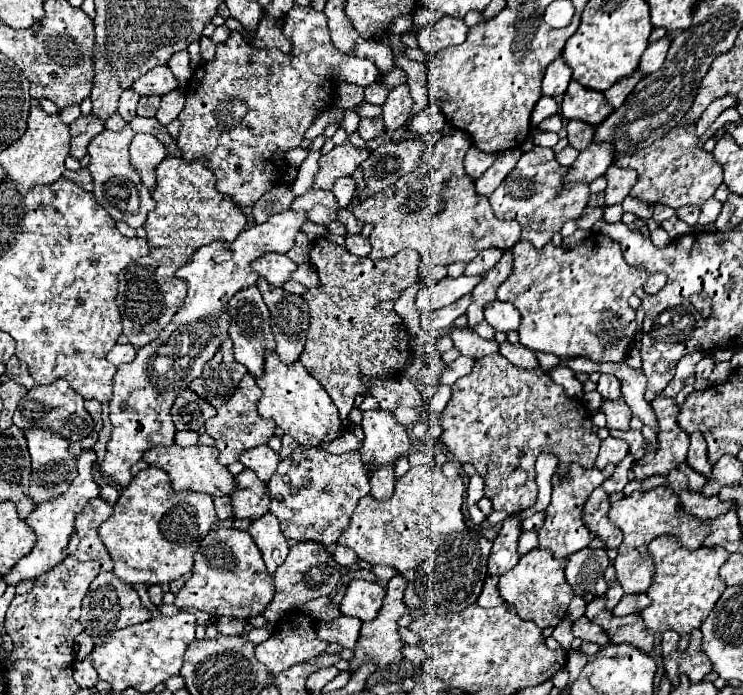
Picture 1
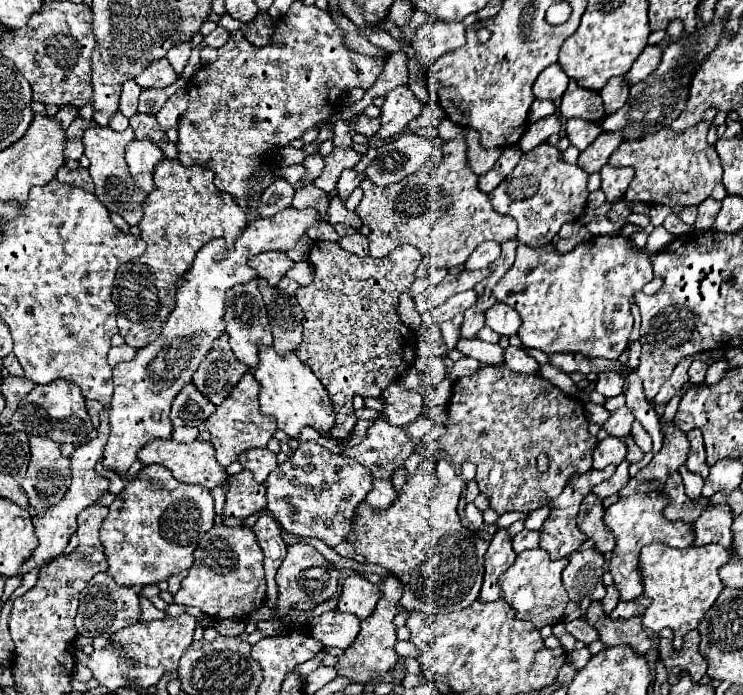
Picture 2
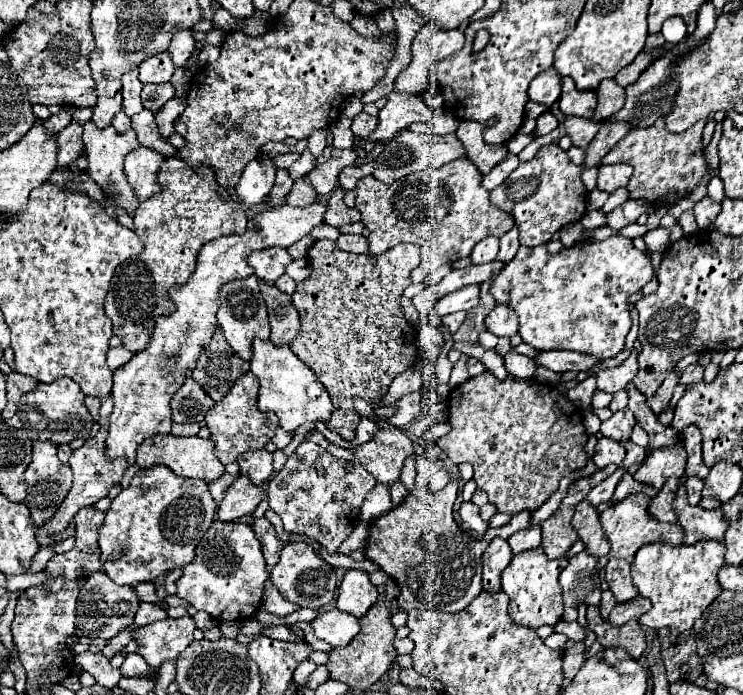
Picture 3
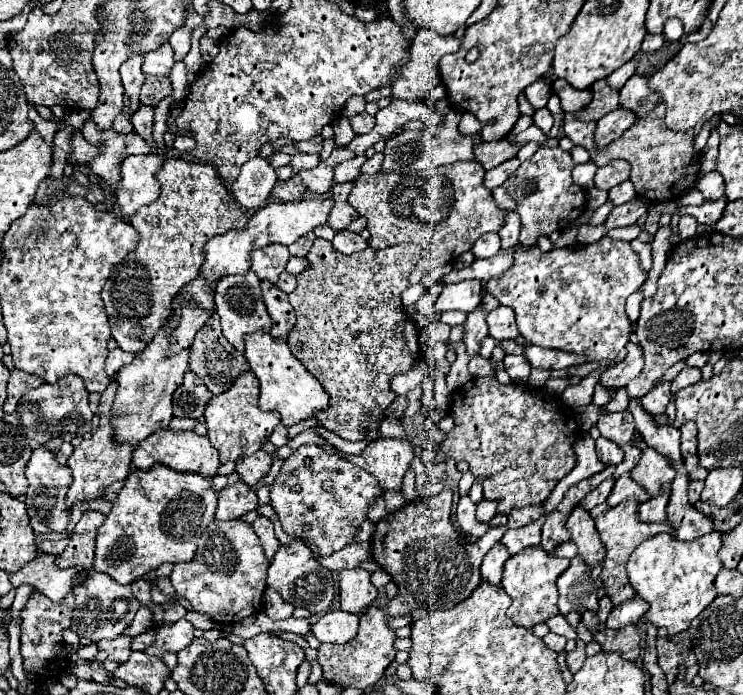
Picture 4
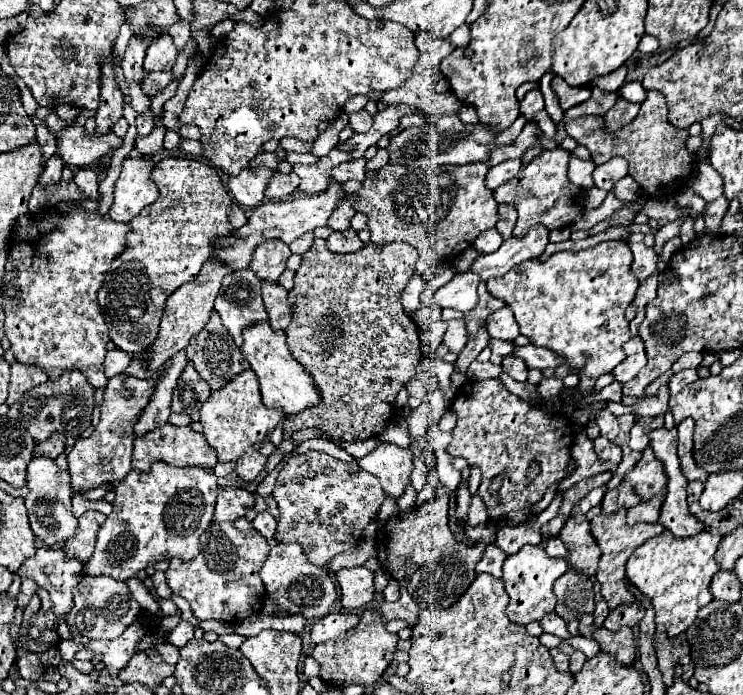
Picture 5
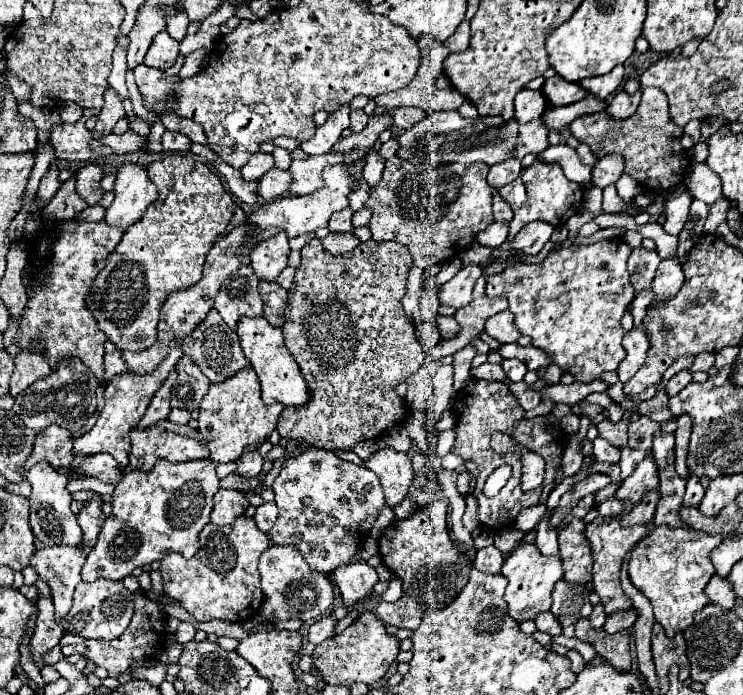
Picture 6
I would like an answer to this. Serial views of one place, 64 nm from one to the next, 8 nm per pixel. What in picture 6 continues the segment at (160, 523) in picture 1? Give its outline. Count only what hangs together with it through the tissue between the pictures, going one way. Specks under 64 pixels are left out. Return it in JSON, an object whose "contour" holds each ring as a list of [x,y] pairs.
{"contour":[[[158,460],[150,472],[128,470],[116,484],[112,494],[112,514],[106,518],[94,550],[88,554],[82,568],[82,580],[94,582],[96,578],[122,580],[134,568],[162,560],[170,552],[192,558],[198,548],[198,534],[210,522],[212,496],[218,492],[216,468],[210,460],[192,460],[174,464]]]}

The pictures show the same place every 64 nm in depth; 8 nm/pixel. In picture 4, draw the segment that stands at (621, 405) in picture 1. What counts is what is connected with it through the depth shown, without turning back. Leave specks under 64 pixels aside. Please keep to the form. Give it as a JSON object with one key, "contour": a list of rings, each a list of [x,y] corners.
{"contour":[[[624,410],[624,412],[616,412],[616,414],[606,414],[606,416],[600,414],[598,430],[604,438],[608,438],[616,444],[624,444],[624,442],[632,440],[632,434],[636,428],[634,428],[632,414],[628,410]]]}

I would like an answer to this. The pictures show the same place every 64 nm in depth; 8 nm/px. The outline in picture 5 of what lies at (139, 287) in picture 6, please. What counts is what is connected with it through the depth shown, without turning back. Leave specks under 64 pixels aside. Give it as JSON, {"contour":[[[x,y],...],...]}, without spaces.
{"contour":[[[166,158],[154,166],[152,180],[160,188],[160,196],[154,204],[146,206],[136,218],[130,220],[132,232],[128,234],[126,250],[112,262],[112,268],[106,274],[106,280],[98,292],[98,302],[102,306],[106,324],[110,328],[110,340],[128,354],[140,354],[152,346],[152,342],[158,336],[160,318],[166,308],[168,296],[178,286],[196,280],[202,264],[210,258],[214,240],[246,224],[246,214],[230,198],[218,172],[208,162],[188,160],[188,158]]]}

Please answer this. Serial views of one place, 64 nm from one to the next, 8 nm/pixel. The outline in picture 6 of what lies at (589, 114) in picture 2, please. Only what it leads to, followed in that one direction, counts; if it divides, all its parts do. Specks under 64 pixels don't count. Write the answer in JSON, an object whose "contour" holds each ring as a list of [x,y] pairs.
{"contour":[[[552,76],[544,82],[544,88],[542,88],[544,96],[554,104],[554,106],[568,106],[568,104],[574,104],[574,102],[580,102],[582,98],[588,96],[588,92],[580,86],[580,84],[572,84],[572,82],[566,82],[562,76]]]}

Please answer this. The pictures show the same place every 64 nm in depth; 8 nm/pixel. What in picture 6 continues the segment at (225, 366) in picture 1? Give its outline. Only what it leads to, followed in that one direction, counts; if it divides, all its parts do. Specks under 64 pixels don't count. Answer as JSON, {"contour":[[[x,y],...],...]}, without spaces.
{"contour":[[[212,308],[208,312],[208,318],[184,340],[182,344],[182,352],[188,354],[194,364],[202,370],[202,374],[212,382],[212,384],[220,384],[224,380],[228,380],[230,376],[234,376],[238,370],[246,368],[248,366],[248,360],[244,358],[244,352],[240,348],[240,342],[238,342],[238,334],[232,332],[222,316]]]}

